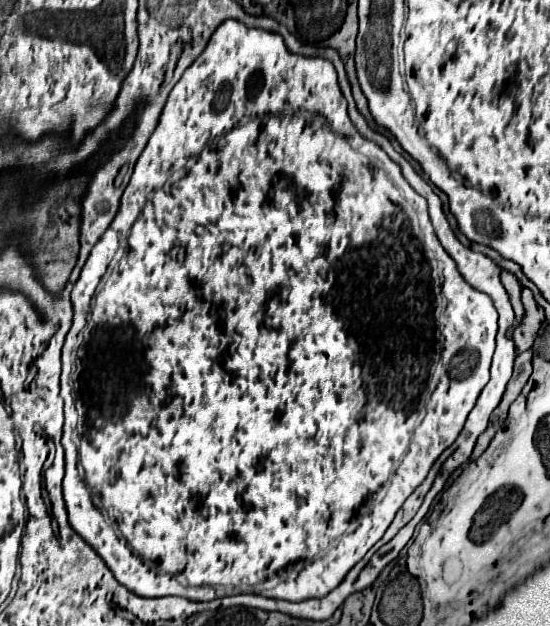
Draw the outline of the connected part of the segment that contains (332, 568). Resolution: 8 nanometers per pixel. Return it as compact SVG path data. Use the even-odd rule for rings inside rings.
M225 20L225 22L223 22L223 24L221 24L221 26L219 26L219 28L217 28L217 30L215 30L215 32L213 32L213 36L211 36L211 40L209 40L209 44L207 44L207 48L205 48L205 50L203 50L203 54L201 54L201 56L199 56L199 58L197 58L197 60L195 60L195 62L193 62L193 64L191 64L191 66L189 66L189 68L187 68L187 70L185 70L185 74L183 74L183 76L181 76L181 80L179 80L179 82L177 82L177 84L175 84L175 88L173 88L173 90L171 90L171 94L169 94L169 98L167 98L167 104L165 104L165 108L163 108L163 116L161 116L161 118L159 118L159 124L157 124L157 128L155 128L155 132L153 132L153 136L151 136L151 138L149 138L149 142L147 142L147 146L145 146L145 150L143 150L143 154L141 154L141 156L139 156L139 160L137 160L137 166L135 166L135 172L133 172L133 176L131 176L131 180L129 180L129 184L127 184L127 188L125 188L125 192L123 192L123 196L121 196L121 200L120 200L120 206L119 206L119 209L118 209L118 212L117 212L117 214L115 214L115 218L114 218L114 220L113 220L113 221L112 221L112 224L111 224L111 225L110 225L110 227L109 227L109 228L107 228L107 230L106 230L106 231L105 231L105 233L104 233L104 234L103 234L103 236L101 236L101 238L99 238L99 244L101 244L101 246L97 246L97 248L93 248L93 250L91 250L91 256L89 256L89 258L87 258L87 264L85 264L85 266L83 266L83 270L81 270L81 273L80 273L80 276L79 276L79 280L77 280L77 282L75 282L75 288L73 288L73 292L71 292L71 300L73 300L73 310L75 310L75 316L73 316L73 325L72 325L72 326L71 326L71 328L70 328L70 330L69 330L69 332L68 332L68 333L69 333L69 334L67 334L67 340L65 340L65 346L63 346L63 348L62 348L62 354L61 354L61 362L62 362L62 373L61 373L61 376L60 376L60 383L61 383L61 384L60 384L60 396L61 396L61 397L62 397L62 398L63 398L63 400L64 400L64 416L65 416L65 421L64 421L64 425L63 425L63 429L65 429L65 428L68 428L68 429L67 429L67 430L68 430L68 431L69 431L69 432L65 432L65 434L63 434L63 436L71 436L71 438L72 438L72 441L73 441L73 434L77 434L77 430L75 430L75 426L77 426L77 423L78 423L78 419L79 419L79 426L81 426L81 430L83 430L83 420L87 420L87 422L91 422L91 424L97 424L97 422L99 422L99 420L103 420L103 424L99 424L99 428L91 428L91 432L79 432L79 438L81 438L81 444L79 444L79 453L78 453L78 448L77 448L77 446L78 446L78 444L75 444L75 442L72 442L72 441L71 441L71 439L70 439L70 438L69 438L69 439L68 439L68 438L67 438L67 437L66 437L66 438L65 438L65 437L64 437L64 438L63 438L63 437L62 437L62 440L61 440L61 443L62 443L62 445L63 445L63 446L64 446L64 448L65 448L65 474L64 474L64 478L63 478L63 480L62 480L62 492L63 492L63 498L64 498L64 501L65 501L65 505L66 505L66 509L67 509L67 514L68 514L68 521L69 521L69 524L71 524L71 526L73 526L73 530L75 530L75 532L77 532L77 534L79 534L79 536L81 536L81 538L83 538L83 540L85 540L85 542L87 542L87 544L89 544L89 546L91 546L91 548L93 548L93 550L95 550L95 552L97 552L97 554L99 554L99 556L101 556L101 560L103 560L103 562L105 562L105 564L107 564L107 568L109 568L109 570L111 570L111 574L113 574L113 576L115 576L115 580L117 580L117 582L119 582L119 584L123 584L123 586L125 586L125 588L127 588L127 590L131 590L131 592L133 592L133 594L137 594L137 596L145 596L145 598L159 598L159 596L181 596L181 598L187 598L187 600L195 600L195 602L205 602L205 600L215 600L215 598L223 598L223 596L233 596L233 594L259 594L259 596L267 596L267 598L279 598L279 600L289 600L289 602L301 602L301 600L309 600L309 598L323 598L323 596L327 596L327 594L329 594L329 592L331 592L331 590L333 590L333 588L337 588L337 586L339 586L339 584L341 584L341 580L343 580L343 578L345 578L345 574L347 574L347 572L349 572L349 570L351 570L351 568L353 568L353 566L355 566L355 564L357 564L357 562L359 562L359 560L361 560L361 558L363 558L363 556L365 556L365 554L367 554L367 550L369 550L369 548L371 548L371 546L373 546L373 544L375 544L375 542L377 542L377 540L379 540L379 538L381 538L381 536L383 536L383 532L385 532L385 530L387 530L387 528L389 528L389 524L391 524L391 520L393 520L393 516L395 516L395 514L397 514L397 510L399 510L399 508L401 508L401 504L403 504L403 502L405 502L405 500L407 500L407 496L409 496L409 494L411 494L411 492L413 492L413 490L415 490L415 488L417 488L417 486L419 486L419 484L421 484L421 482L423 482L423 480L425 480L425 476L427 476L427 472L429 472L429 468L431 468L431 464L433 464L433 462L435 462L435 460L437 460L437 458L439 458L439 454L441 454L441 452L443 452L443 450L445 450L445 448L447 448L447 446L451 446L451 444L453 444L453 442L455 442L455 438L457 438L457 436L459 436L459 432L461 432L461 428L463 428L463 424L465 424L465 418L467 418L467 414L469 414L469 412L471 412L471 408L473 408L473 406L475 406L475 400L477 400L477 396L479 396L479 392L481 392L481 390L483 390L483 386L485 386L485 384L487 384L487 382L489 382L489 366L491 366L491 356L493 356L493 350L495 350L495 334L497 334L497 310L495 310L495 306L493 306L493 302L491 302L491 298L489 298L489 296L487 296L487 294L483 294L483 292L479 292L479 290L473 290L473 288L471 288L471 286L469 286L469 284L467 284L467 282L465 282L465 280L463 280L463 276L459 276L459 270L458 270L458 269L457 269L457 266L456 266L456 263L455 263L455 261L454 261L454 260L453 260L453 259L452 259L452 258L451 258L451 257L450 257L450 256L447 256L447 252L445 252L445 248L441 248L441 244L439 244L439 240L437 240L437 236L435 236L435 232L433 232L433 226L431 226L431 220L429 220L429 214L427 214L427 202L425 202L425 200L423 200L423 198L421 198L421 196L419 196L419 194L417 194L417 192L415 192L415 190L413 190L413 188L411 188L411 186L409 186L409 182L407 182L407 180L405 180L405 178L403 178L403 172L401 172L401 168L399 168L399 166L397 166L397 164L395 164L395 162L393 162L393 160L391 160L391 158L389 158L389 156L387 156L387 154L385 154L385 152L383 152L383 148L379 148L379 144L371 144L371 142L369 142L369 140L363 140L363 136L359 136L359 132L355 132L355 126L353 126L353 124L351 124L351 120L349 120L349 116L347 116L347 102L345 102L345 96L343 96L343 94L341 94L341 90L339 90L339 84L337 84L337 74L335 74L335 66L333 66L333 64L331 64L331 62L329 62L329 60L325 60L325 58L307 58L307 56L299 56L299 54L291 54L291 52L287 52L287 46L285 46L285 42L283 42L283 38L281 38L281 36L279 36L279 34L275 34L275 32L267 32L267 30L259 30L259 28L247 28L247 26L245 26L245 24L241 24L241 22L237 22L237 20ZM395 208L399 208L399 212L397 212L397 214L413 214L413 216L403 216L403 218L383 218L383 216L387 216L387 212L395 212ZM129 340L139 340L139 344L137 344L137 348L131 348L131 344L129 344ZM431 342L443 342L443 352L439 352L439 356L435 356L435 360L439 360L439 364L429 364L429 362L427 362L427 358L425 358L425 356L427 356L427 344L431 344ZM80 346L81 346L81 356L79 356L79 366L77 366L77 370L75 370L75 374L77 374L77 376L97 376L97 388L99 388L99 390L93 390L93 382L87 382L87 384L77 384L77 392L74 392L74 390L73 390L73 386L72 386L72 384L70 384L70 383L71 383L71 378L73 378L73 371L74 371L74 368L75 368L75 367L76 367L76 363L77 363L77 360L78 360L78 357L77 357L77 350L78 350L78 348L79 348L79 347L80 347ZM427 378L429 378L429 380L431 380L431 382L437 382L437 384L435 384L435 390L433 390L433 388L427 388ZM111 396L127 396L127 398L125 398L125 400L123 400L123 402L125 402L125 404L119 404L119 406L117 406L117 398L111 398ZM78 454L79 454L79 462L81 462L81 468L83 468L83 478L82 478L82 477L81 477L81 475L80 475L80 473L79 473L79 470L78 470Z

